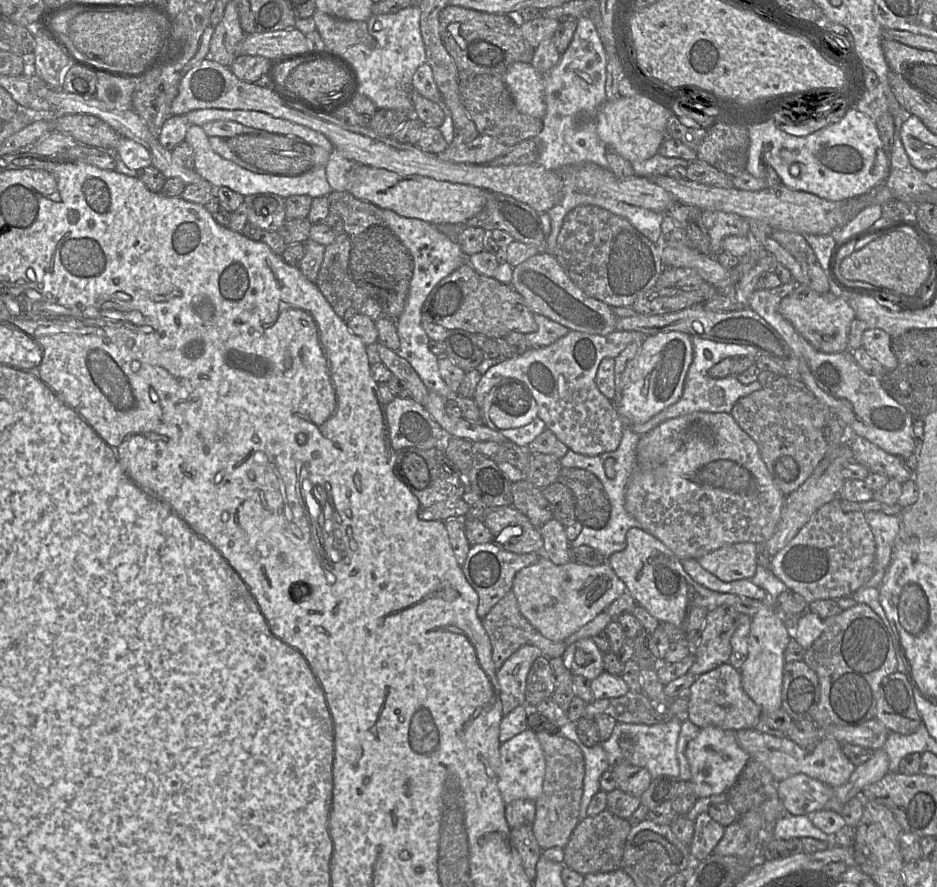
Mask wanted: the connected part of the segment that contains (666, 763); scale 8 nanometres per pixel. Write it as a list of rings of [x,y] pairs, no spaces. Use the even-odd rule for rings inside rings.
[[[673,717],[668,722],[655,725],[617,722],[611,736],[607,740],[601,741],[600,744],[607,754],[610,767],[613,767],[619,761],[628,760],[635,766],[648,769],[652,779],[658,776],[668,776],[680,780],[676,749],[681,726],[682,719],[679,717]],[[621,736],[631,737],[634,743],[632,754],[625,758],[619,746],[619,739]]]

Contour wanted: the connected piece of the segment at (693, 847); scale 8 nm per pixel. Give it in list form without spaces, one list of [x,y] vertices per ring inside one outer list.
[[[708,811],[699,814],[694,822],[695,831],[689,849],[694,859],[702,861],[713,853],[725,827],[716,822]]]

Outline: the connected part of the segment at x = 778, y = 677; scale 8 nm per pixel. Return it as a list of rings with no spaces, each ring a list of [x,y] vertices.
[[[770,597],[766,598],[767,606],[762,607],[751,617],[748,638],[748,655],[741,669],[741,683],[746,694],[761,708],[762,713],[771,713],[782,707],[781,690],[783,668],[786,664],[784,651],[790,640],[782,615],[775,610]]]

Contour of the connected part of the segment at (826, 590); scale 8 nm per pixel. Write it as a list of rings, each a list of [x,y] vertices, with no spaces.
[[[839,497],[821,506],[796,536],[770,558],[770,571],[786,587],[798,594],[809,604],[819,599],[834,599],[850,596],[861,588],[874,571],[876,543],[872,530],[861,511],[845,512]]]

